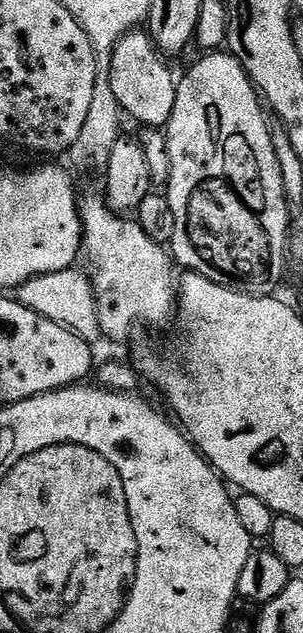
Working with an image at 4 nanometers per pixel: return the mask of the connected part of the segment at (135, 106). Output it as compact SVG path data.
M149 33L125 34L110 54L108 81L123 115L135 118L142 128L165 128L170 123L172 108L176 108L178 84L176 74L170 71L167 59L154 47Z

